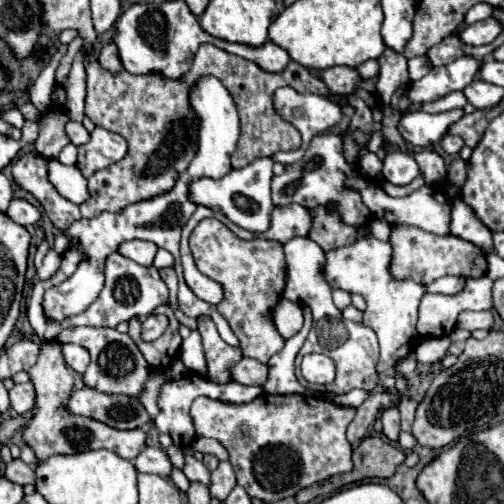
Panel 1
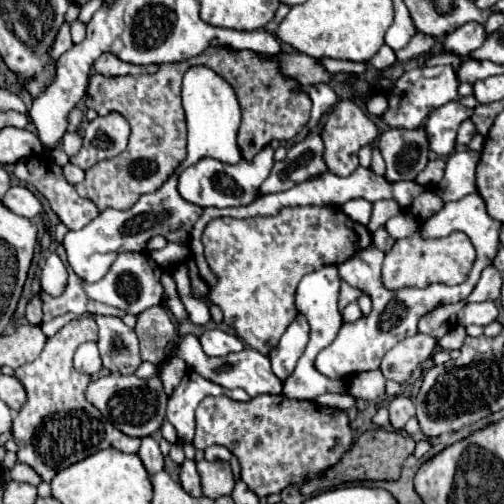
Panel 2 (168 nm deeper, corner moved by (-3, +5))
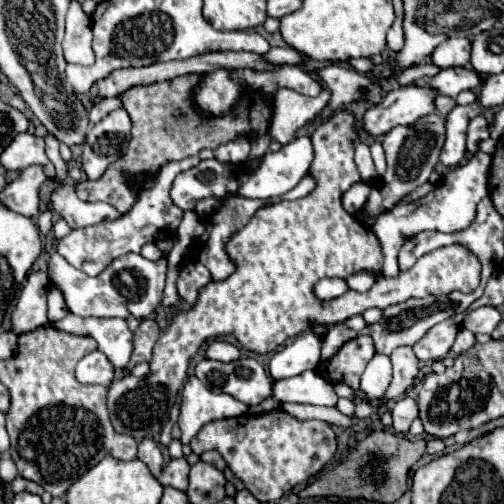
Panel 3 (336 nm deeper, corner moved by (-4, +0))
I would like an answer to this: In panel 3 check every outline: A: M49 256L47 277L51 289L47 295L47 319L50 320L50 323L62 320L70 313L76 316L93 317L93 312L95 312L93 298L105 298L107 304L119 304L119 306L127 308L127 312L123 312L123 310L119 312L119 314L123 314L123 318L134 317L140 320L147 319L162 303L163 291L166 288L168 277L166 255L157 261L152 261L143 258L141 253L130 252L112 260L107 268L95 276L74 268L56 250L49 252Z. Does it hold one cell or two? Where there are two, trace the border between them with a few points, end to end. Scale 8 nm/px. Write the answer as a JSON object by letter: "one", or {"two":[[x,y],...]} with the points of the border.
{"A":{"two":[[51,287],[54,286],[60,292],[64,299],[64,304],[70,312]]}}

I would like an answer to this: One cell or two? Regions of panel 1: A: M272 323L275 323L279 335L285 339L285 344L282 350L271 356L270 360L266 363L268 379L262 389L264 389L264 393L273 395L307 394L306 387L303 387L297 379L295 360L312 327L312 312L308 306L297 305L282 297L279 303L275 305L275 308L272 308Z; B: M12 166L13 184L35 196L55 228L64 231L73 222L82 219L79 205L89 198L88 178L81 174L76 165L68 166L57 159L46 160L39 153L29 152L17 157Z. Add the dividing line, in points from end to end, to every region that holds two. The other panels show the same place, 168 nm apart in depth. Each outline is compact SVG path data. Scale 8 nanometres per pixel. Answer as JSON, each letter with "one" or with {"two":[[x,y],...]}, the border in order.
{"A":{"two":[[302,305],[302,325],[293,335],[285,339]]},"B":{"two":[[48,160],[48,180],[63,196],[78,205]]}}

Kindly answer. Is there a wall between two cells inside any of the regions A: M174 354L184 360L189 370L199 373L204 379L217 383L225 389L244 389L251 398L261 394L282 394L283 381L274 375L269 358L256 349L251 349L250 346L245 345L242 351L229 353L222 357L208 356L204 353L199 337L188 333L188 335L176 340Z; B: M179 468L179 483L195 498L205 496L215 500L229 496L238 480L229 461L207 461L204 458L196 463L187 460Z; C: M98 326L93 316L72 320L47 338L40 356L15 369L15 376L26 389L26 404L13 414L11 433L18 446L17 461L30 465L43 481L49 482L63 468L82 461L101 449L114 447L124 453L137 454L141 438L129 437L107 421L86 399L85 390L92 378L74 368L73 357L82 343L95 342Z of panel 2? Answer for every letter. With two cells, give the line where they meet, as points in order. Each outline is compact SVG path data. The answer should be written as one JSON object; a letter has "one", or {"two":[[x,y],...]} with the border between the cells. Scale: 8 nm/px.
{"A":"one","B":{"two":[[197,463],[196,468],[203,495]]},"C":"one"}

